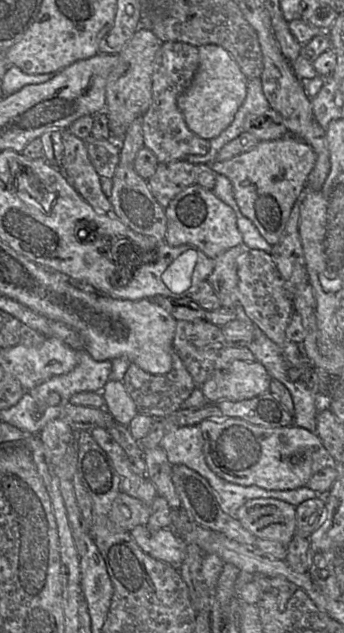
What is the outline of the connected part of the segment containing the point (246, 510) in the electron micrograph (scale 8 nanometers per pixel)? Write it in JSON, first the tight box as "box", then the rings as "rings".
{"box":[237,498,296,544],"rings":[[[274,498],[251,499],[237,511],[244,529],[259,539],[288,544],[296,532],[296,507]]]}

